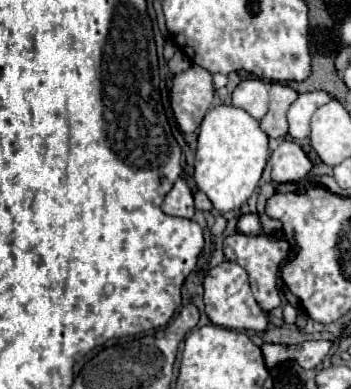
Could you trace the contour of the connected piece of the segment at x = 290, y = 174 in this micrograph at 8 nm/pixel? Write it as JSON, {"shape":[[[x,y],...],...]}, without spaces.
{"shape":[[[285,139],[271,155],[271,177],[275,183],[293,183],[305,179],[305,175],[311,171],[313,163],[303,151],[303,147],[293,141]]]}

